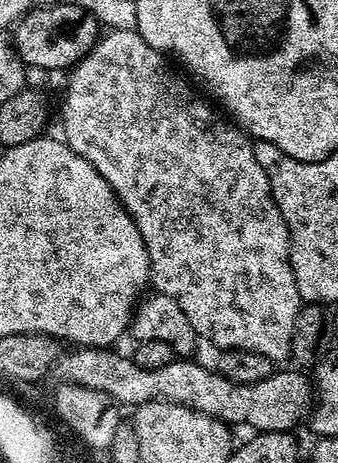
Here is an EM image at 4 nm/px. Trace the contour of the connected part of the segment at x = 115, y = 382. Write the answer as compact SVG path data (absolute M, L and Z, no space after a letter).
M81 346L71 351L56 361L55 372L61 376L59 378L68 383L101 390L120 405L138 406L153 399L171 400L231 426L245 424L257 432L285 432L294 429L293 426L301 417L304 419L315 404L312 379L308 375L305 377L299 374L295 368L287 372L277 370L255 383L241 384L233 383L214 369L207 369L189 358L177 358L169 366L145 370L138 367L132 357L121 356L109 348Z

